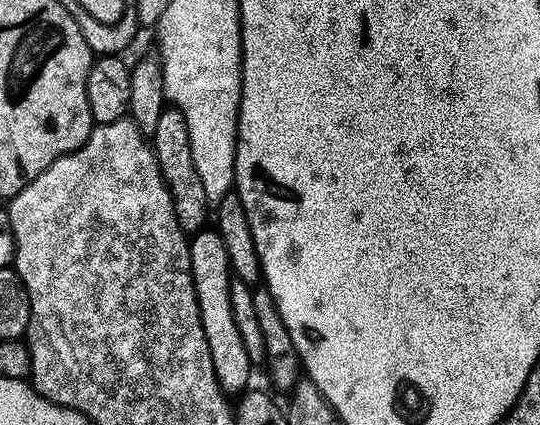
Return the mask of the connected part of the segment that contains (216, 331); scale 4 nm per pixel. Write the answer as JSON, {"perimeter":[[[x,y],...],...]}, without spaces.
{"perimeter":[[[214,228],[197,230],[188,243],[190,268],[194,280],[194,292],[198,296],[198,312],[202,316],[202,332],[206,332],[206,344],[214,360],[214,372],[225,394],[239,396],[249,389],[248,377],[254,370],[250,356],[246,356],[246,344],[242,344],[242,332],[234,324],[234,308],[230,304],[230,284],[233,280],[232,265],[226,256],[226,244]]]}

